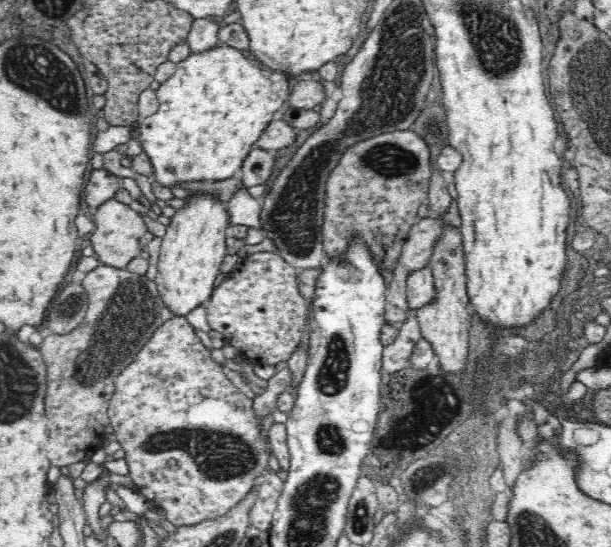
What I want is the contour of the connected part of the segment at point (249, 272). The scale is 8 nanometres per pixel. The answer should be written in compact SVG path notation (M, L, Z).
M273 251L240 258L229 279L215 287L207 301L211 329L221 333L249 362L276 366L287 361L301 342L309 314L309 302L297 289L297 274L294 266Z

